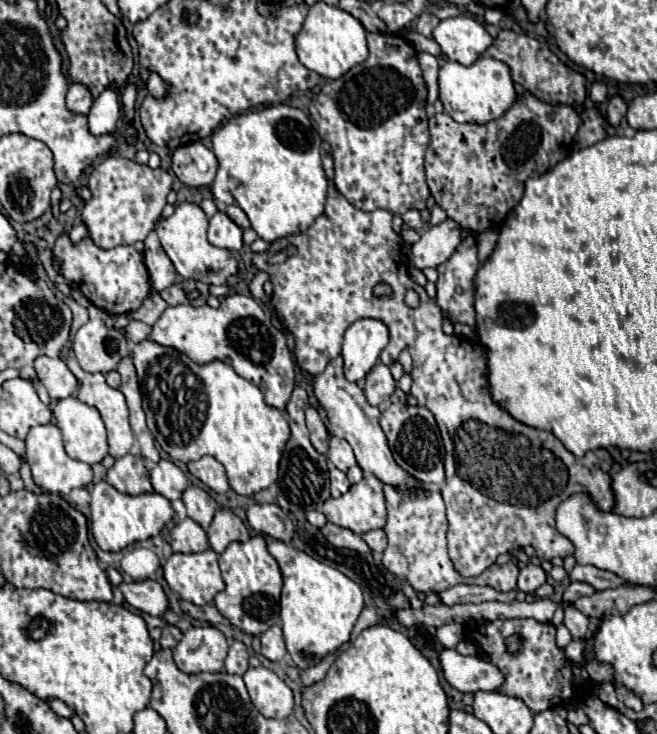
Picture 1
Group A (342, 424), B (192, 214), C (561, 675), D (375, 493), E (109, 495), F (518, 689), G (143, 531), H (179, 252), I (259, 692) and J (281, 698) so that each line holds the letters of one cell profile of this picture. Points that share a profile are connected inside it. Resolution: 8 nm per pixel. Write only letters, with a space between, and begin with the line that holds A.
A
B H
C F
D
E G
I J

